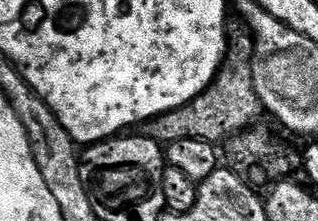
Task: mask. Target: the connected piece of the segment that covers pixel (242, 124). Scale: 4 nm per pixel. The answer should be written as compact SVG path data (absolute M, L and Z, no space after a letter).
M230 29L228 31L225 58L222 60L212 84L210 84L202 94L195 96L195 100L191 100L171 112L161 114L158 118L152 118L149 122L141 123L139 130L144 137L153 138L156 142L162 144L168 144L175 140L203 140L204 142L221 144L232 138L234 134L240 134L242 130L250 129L250 127L256 123L253 121L255 121L260 114L263 114L263 107L253 87L253 71L251 69L253 39L248 29L240 29L241 30Z

